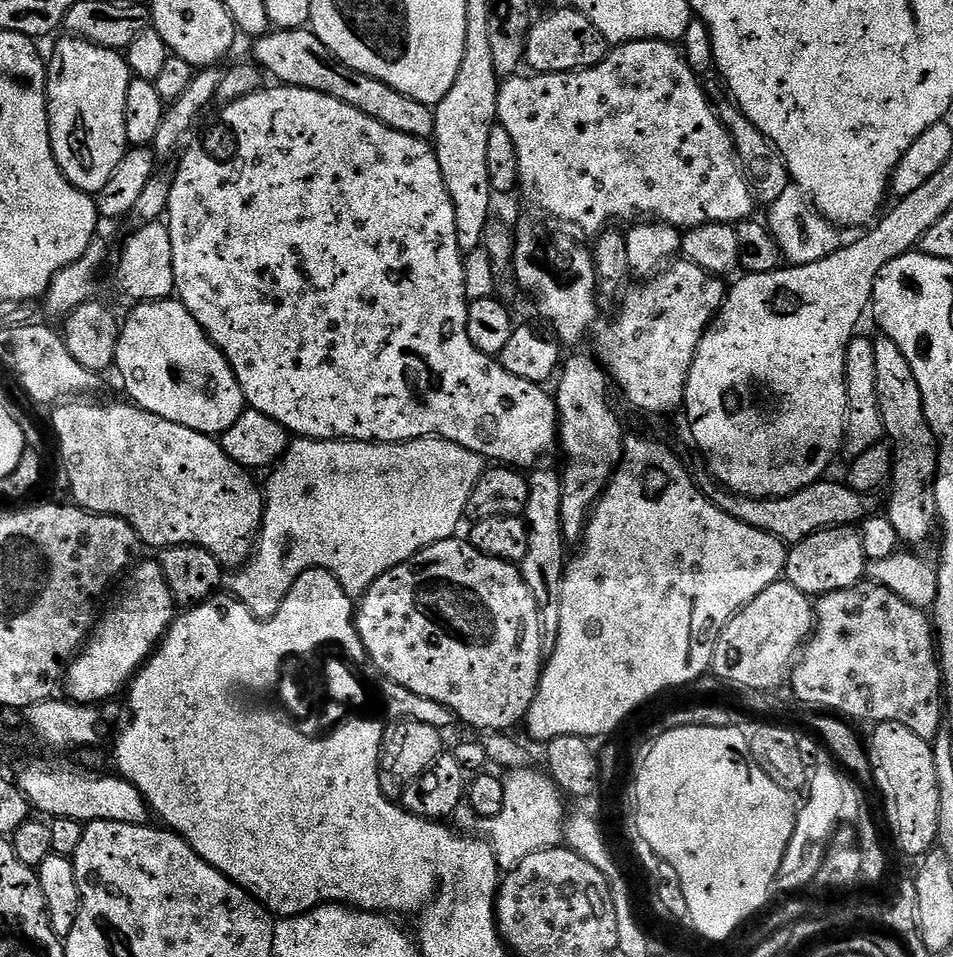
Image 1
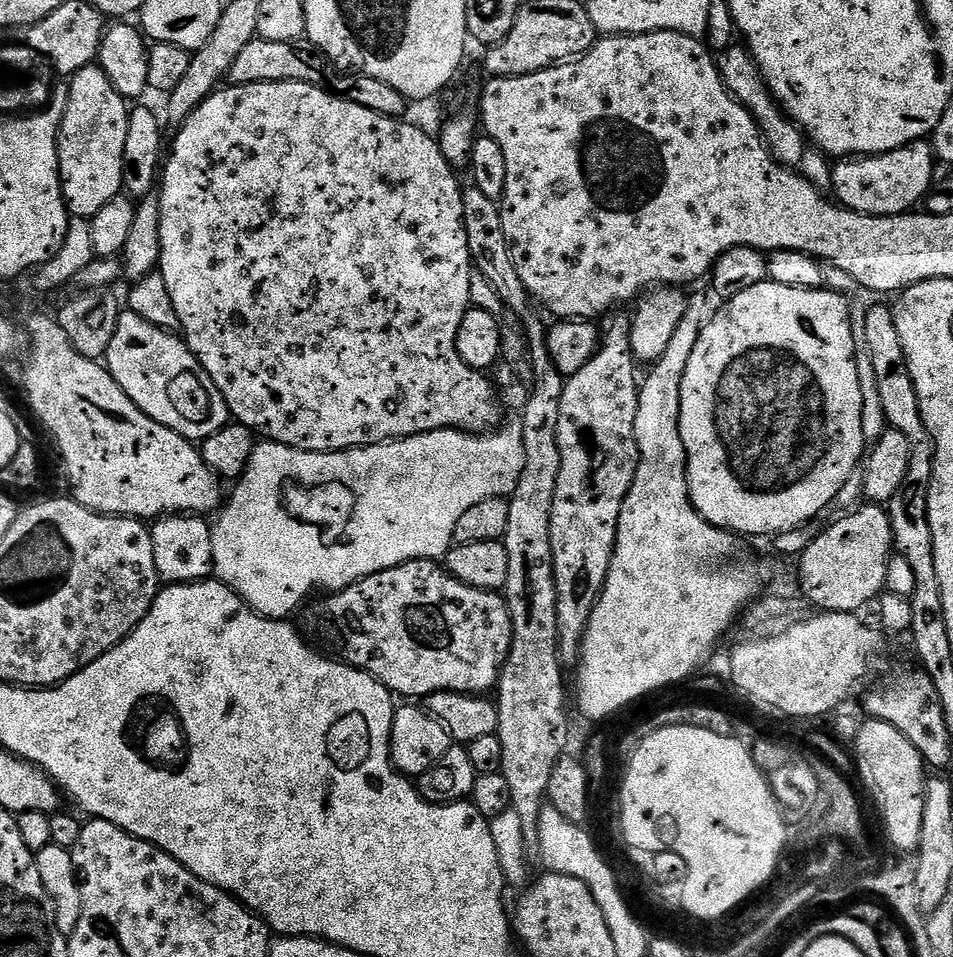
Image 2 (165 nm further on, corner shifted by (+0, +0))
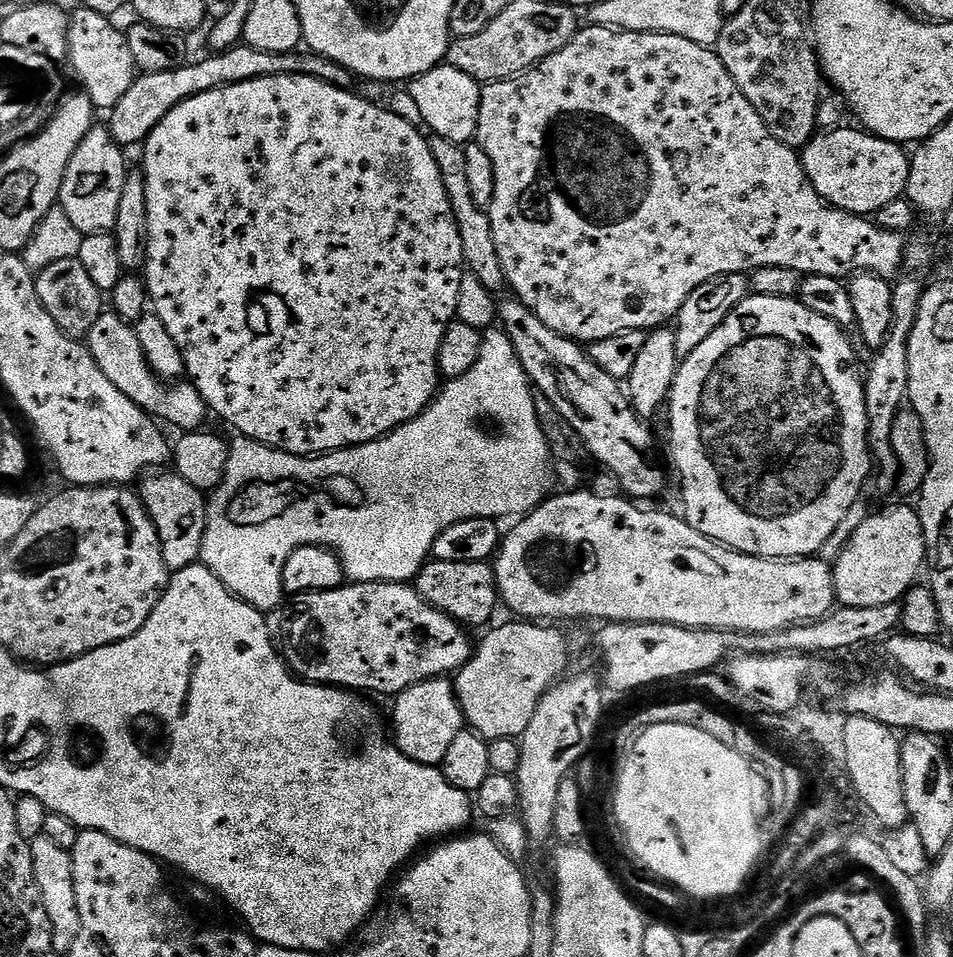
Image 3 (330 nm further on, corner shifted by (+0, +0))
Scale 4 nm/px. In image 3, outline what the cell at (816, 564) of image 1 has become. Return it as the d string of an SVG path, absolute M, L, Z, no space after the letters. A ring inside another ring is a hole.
M900 502L893 508L884 508L873 516L868 516L852 532L852 537L844 544L832 564L832 581L836 599L843 607L861 608L862 606L886 606L903 601L904 596L917 583L920 571L925 571L928 547L922 530L919 511L911 503Z

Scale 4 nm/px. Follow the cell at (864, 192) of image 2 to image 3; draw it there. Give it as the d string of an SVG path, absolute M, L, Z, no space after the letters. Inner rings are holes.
M837 126L832 131L813 136L811 142L802 149L802 163L806 170L806 178L810 178L814 190L827 204L855 216L872 218L878 210L882 210L882 206L904 196L910 174L910 156L893 140L883 140L881 136L873 136L871 132L865 132L856 126L844 127Z

